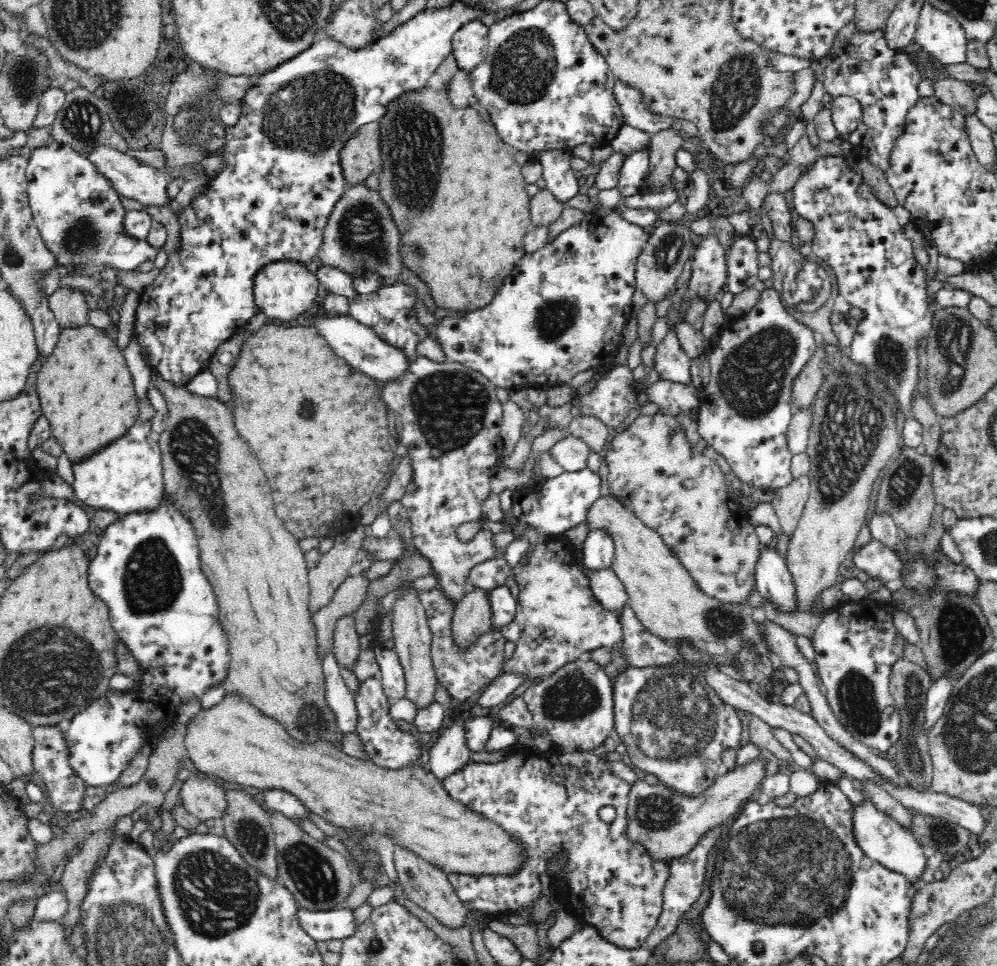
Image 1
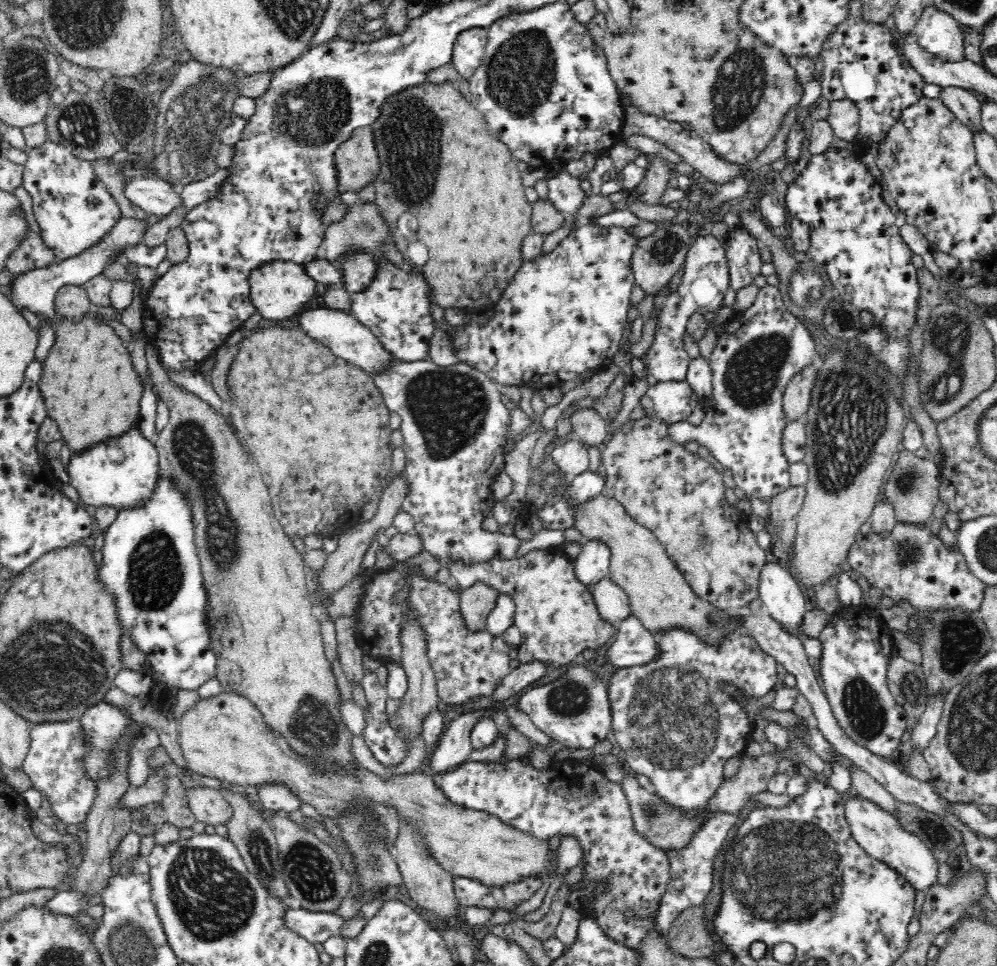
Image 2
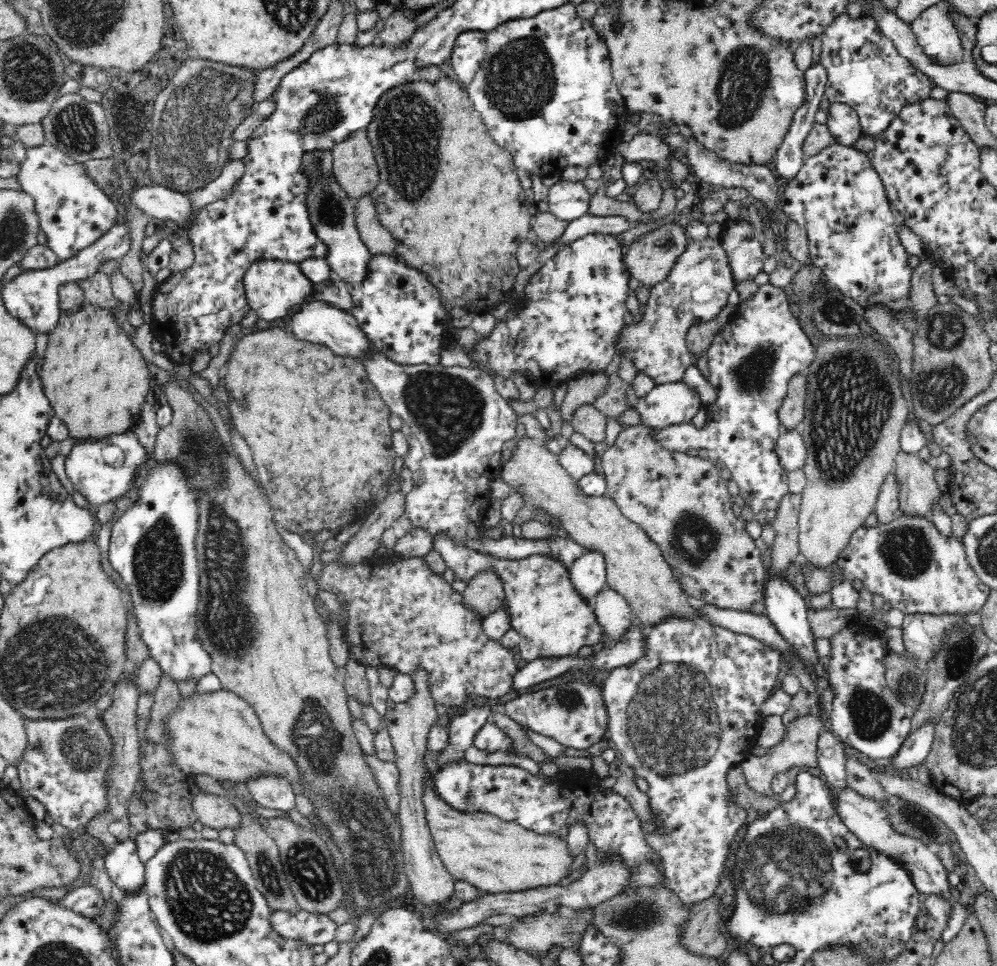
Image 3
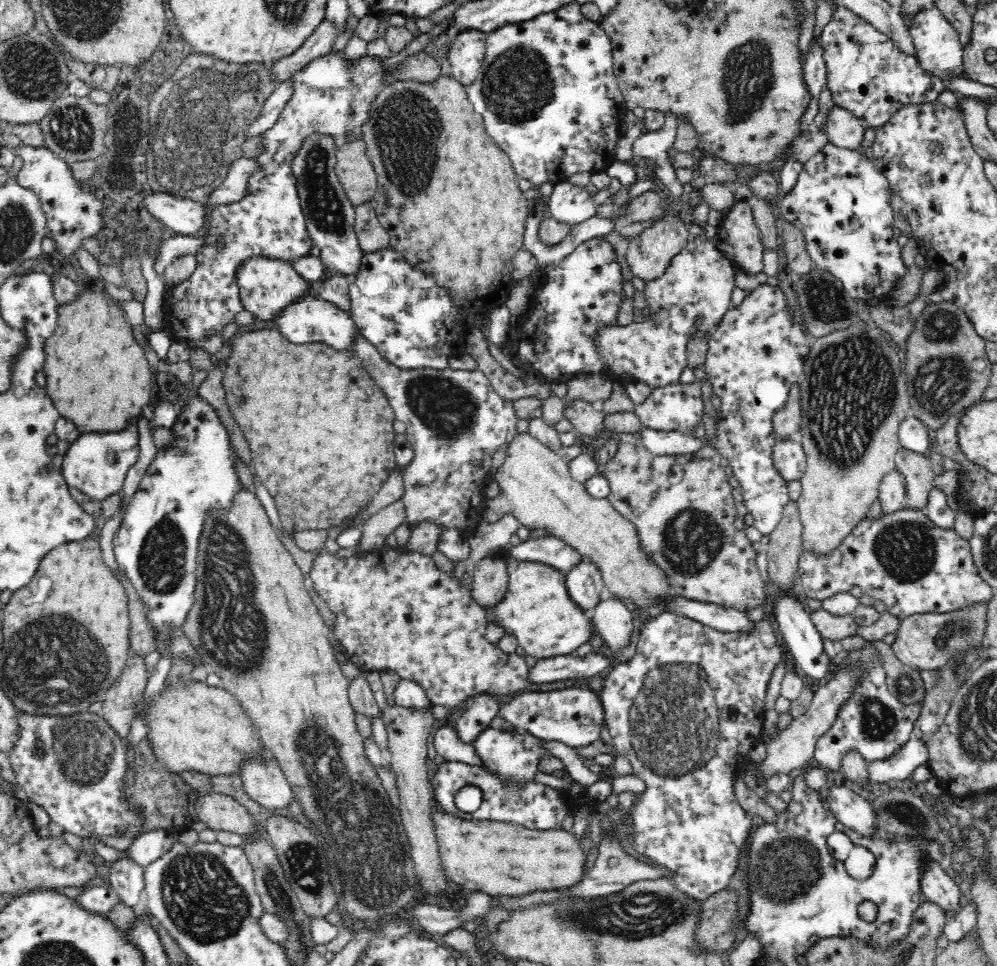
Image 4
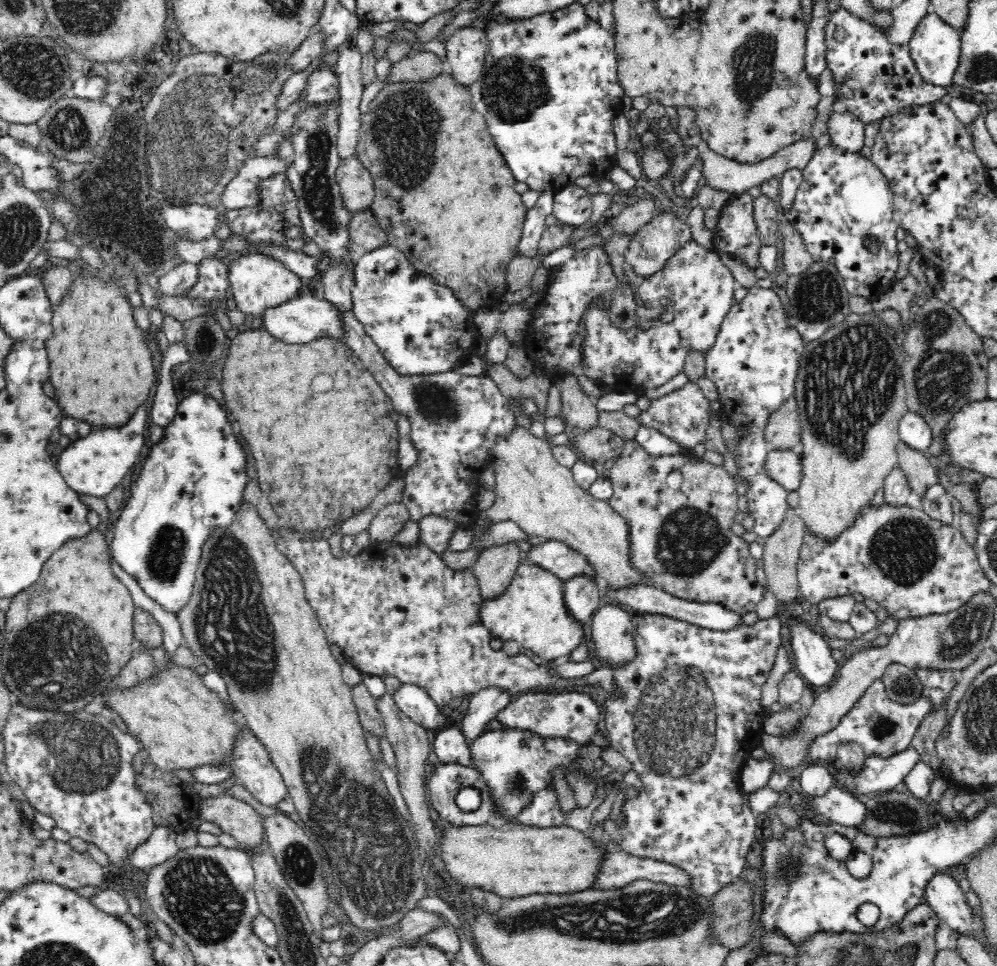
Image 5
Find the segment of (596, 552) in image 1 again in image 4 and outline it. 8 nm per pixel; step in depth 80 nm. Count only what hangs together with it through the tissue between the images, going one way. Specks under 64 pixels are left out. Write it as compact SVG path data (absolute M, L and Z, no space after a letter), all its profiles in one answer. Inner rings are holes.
M584 558L567 574L567 588L584 612L594 608L605 596L603 575L594 560Z

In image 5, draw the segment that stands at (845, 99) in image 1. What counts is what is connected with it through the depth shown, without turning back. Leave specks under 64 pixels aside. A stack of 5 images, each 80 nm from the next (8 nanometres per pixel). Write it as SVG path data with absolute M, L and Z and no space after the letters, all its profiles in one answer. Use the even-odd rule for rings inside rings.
M837 108L828 118L828 136L831 144L852 153L860 153L865 146L865 128L860 120L841 108Z

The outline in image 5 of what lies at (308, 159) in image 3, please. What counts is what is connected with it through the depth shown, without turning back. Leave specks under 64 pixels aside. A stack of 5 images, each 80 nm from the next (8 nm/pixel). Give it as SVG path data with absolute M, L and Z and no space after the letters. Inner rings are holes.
M336 106L309 109L300 114L301 129L296 137L292 138L294 158L289 160L286 171L299 202L299 216L305 235L316 242L319 250L331 262L355 266L350 242L350 224L355 212L351 212L344 205L340 185L335 177L340 162L336 137L339 129L338 116L339 109L336 109Z

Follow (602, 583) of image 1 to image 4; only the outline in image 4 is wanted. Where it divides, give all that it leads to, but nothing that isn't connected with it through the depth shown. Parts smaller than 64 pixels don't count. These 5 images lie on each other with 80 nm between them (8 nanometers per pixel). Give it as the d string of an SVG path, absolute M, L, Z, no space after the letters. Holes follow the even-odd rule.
M603 596L588 612L607 653L615 656L628 647L634 624L632 612L620 598Z

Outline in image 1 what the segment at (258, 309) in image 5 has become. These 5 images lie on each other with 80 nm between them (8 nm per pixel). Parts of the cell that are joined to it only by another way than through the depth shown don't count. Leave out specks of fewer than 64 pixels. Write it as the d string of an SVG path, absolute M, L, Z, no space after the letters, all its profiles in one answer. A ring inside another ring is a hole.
M276 261L264 266L255 274L254 301L266 316L282 321L294 320L310 310L318 298L320 283L316 273L308 270L307 266L294 261Z

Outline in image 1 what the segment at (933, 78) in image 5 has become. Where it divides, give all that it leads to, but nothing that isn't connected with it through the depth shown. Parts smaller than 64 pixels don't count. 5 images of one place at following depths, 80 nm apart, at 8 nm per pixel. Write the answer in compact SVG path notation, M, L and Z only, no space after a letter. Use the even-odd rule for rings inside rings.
M925 2L920 9L913 40L945 65L967 62L968 37L951 14Z

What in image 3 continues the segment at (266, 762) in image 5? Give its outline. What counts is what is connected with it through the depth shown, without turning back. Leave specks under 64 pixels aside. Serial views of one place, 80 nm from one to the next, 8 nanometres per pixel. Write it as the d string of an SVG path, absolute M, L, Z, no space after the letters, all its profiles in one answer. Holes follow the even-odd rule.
M260 777L256 778L255 781L247 781L245 784L253 800L264 808L284 810L286 813L296 808L296 791L283 778Z

